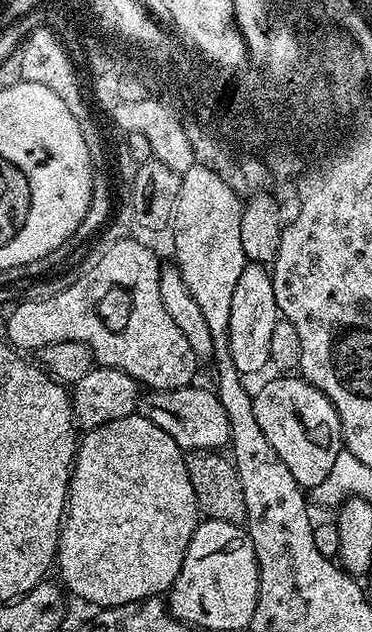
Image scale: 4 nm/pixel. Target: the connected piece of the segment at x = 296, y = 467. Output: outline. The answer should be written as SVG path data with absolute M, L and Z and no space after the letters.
M285 373L281 379L273 379L262 385L253 395L255 421L263 429L263 437L271 441L271 446L279 457L283 457L291 477L312 489L327 481L335 457L343 454L341 422L335 405L315 385L293 373Z

